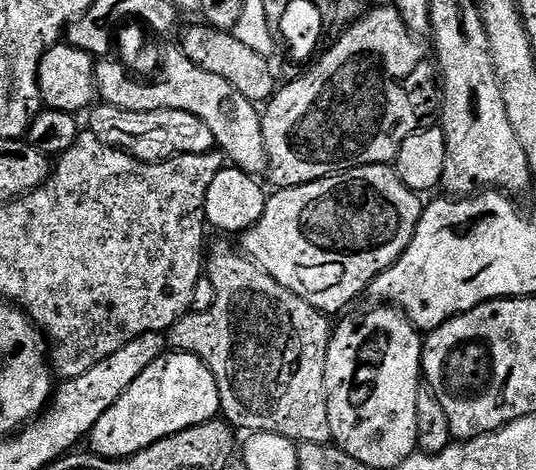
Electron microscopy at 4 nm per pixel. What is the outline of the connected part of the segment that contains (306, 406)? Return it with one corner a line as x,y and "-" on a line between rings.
215,249
211,253
210,250
209,277
210,273
211,281
215,284
215,293
219,296
215,301
215,306
208,313
192,311
186,317
182,317
179,320
179,324
173,325
170,329
166,330
166,344
172,350
181,353
192,353
193,356
201,358
209,367
213,379
217,379
219,407
222,416
236,430
242,431
242,429
247,429
246,431
251,433
276,433
277,435
285,435
296,443
308,441
309,443
321,443
322,445
328,444
331,441
331,428
329,427
329,407
327,406
327,388
325,387
325,359
327,358
331,334
333,332
332,318
328,314
321,312
320,309
314,309
309,303
305,303
305,299
293,295
293,291
281,287
281,283
277,283
277,279
270,277
265,270
242,252
236,251
234,253
231,249

